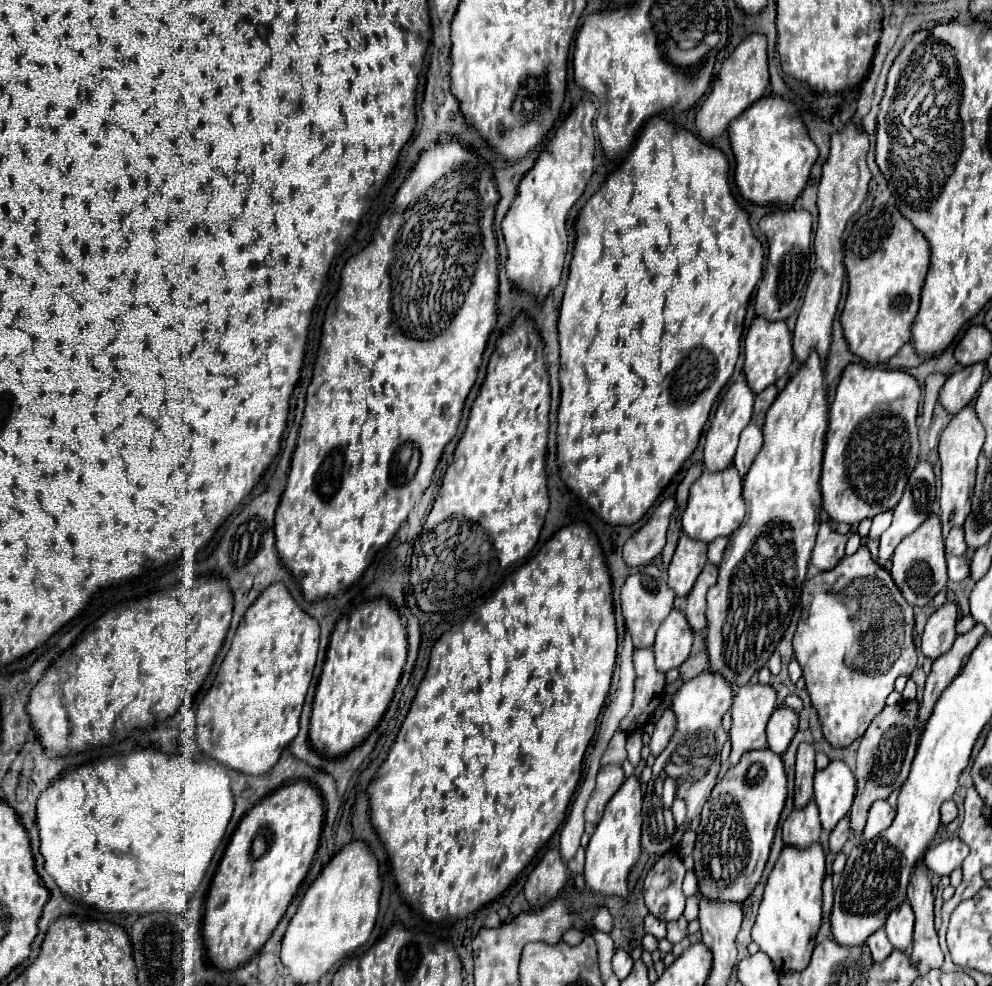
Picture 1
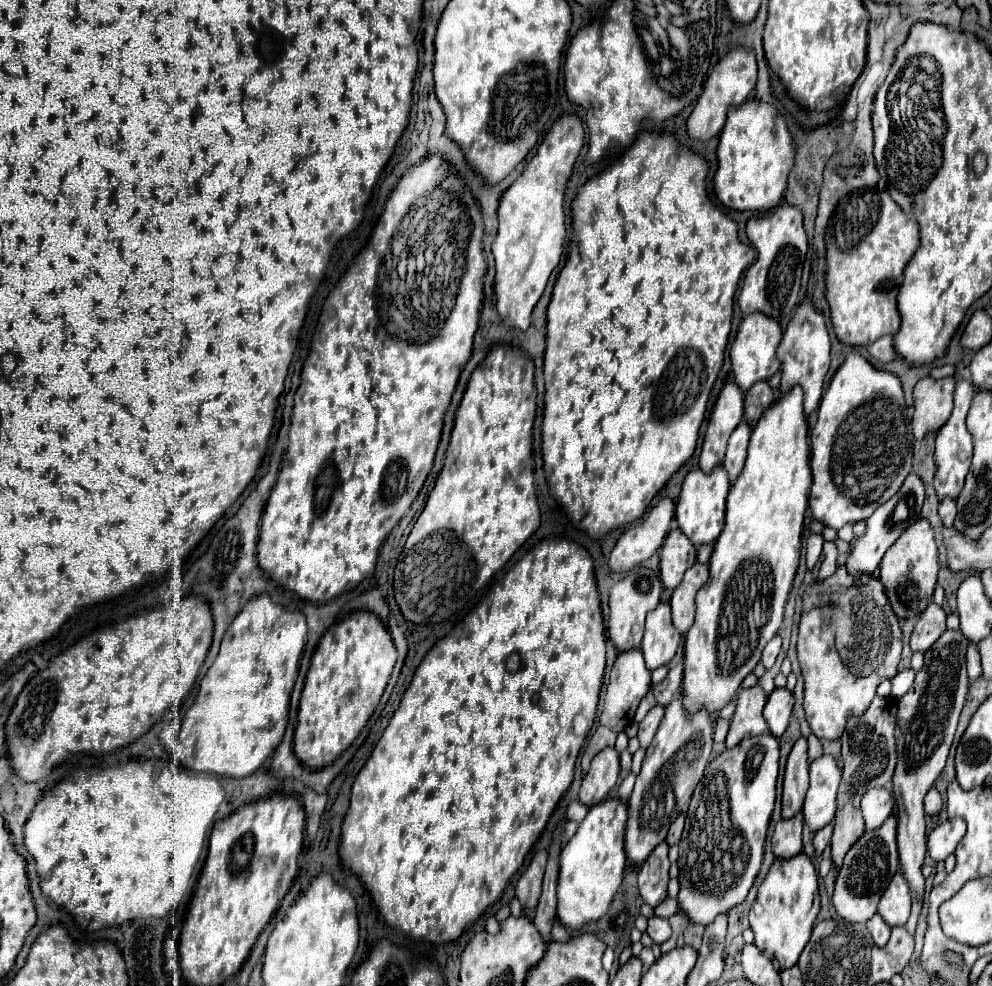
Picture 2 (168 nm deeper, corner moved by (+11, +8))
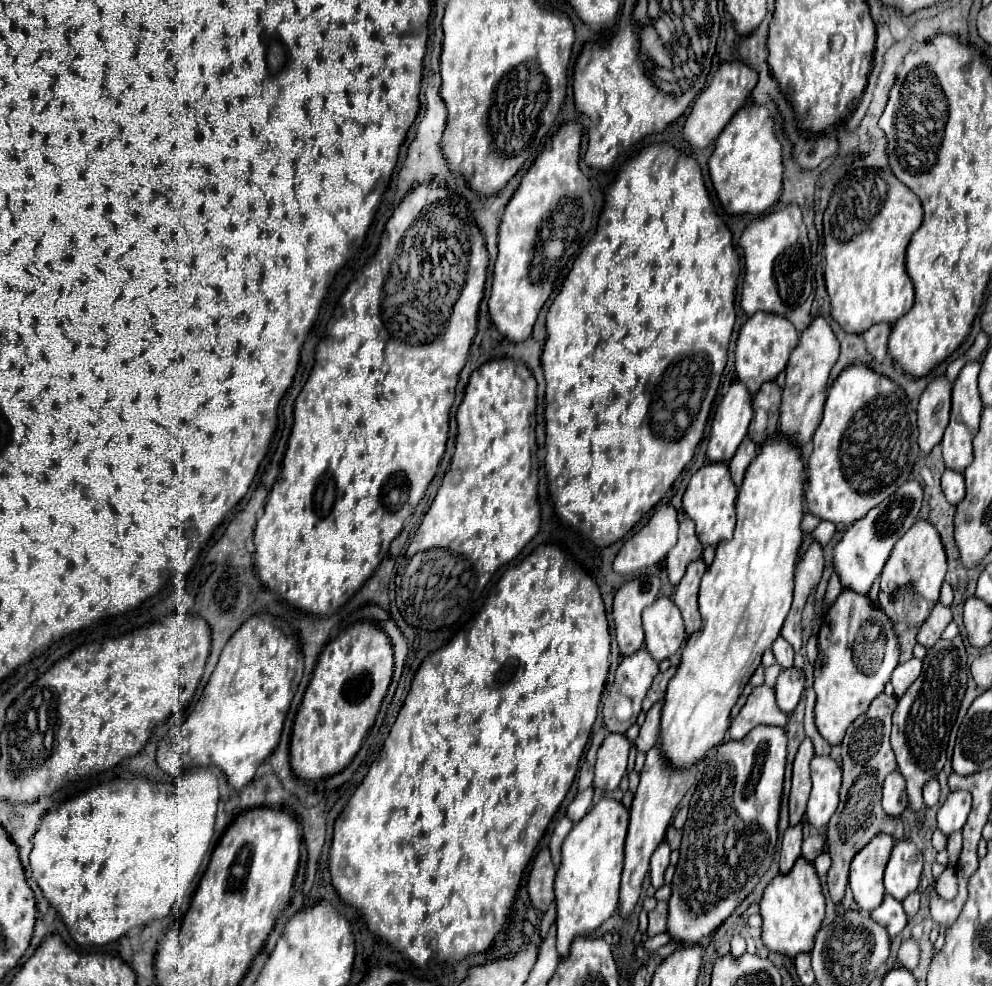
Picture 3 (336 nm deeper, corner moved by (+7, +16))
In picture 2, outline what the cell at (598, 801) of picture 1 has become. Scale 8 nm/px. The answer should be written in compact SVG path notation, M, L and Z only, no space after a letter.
M605 748L593 758L589 772L583 776L579 800L587 808L603 802L607 794L613 790L617 776L619 776L619 752L615 748Z

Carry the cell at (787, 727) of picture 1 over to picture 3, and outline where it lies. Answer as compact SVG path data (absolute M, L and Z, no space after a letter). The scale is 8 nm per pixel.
M785 668L775 684L775 694L777 694L777 704L783 712L791 714L801 700L805 688L805 674L799 668Z

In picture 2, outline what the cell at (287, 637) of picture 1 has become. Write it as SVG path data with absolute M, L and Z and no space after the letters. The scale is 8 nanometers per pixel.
M267 592L253 596L243 610L229 624L221 650L199 684L199 694L193 706L187 710L177 744L171 754L185 766L197 772L213 772L229 778L245 778L263 766L277 744L283 738L287 726L289 698L297 680L299 658L307 640L307 622L303 612L289 612L281 604L275 604Z

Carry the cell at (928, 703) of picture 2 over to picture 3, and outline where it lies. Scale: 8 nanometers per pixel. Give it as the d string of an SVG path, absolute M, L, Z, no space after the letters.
M957 636L953 640L939 640L927 650L923 660L921 676L911 684L893 712L891 728L891 748L897 758L899 772L907 780L909 808L919 812L923 808L921 788L927 778L937 776L945 764L947 738L957 720L957 710L967 688L967 652L963 640Z

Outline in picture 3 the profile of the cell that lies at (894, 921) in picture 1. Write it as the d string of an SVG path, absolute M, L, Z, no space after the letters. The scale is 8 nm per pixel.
M899 840L893 846L891 860L885 868L885 890L897 900L903 900L919 886L921 872L923 852L911 840Z

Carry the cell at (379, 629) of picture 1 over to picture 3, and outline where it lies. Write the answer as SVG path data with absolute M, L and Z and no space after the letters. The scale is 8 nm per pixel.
M371 622L353 624L347 632L325 646L295 716L291 768L299 780L319 782L349 766L377 718L391 676L391 640Z

